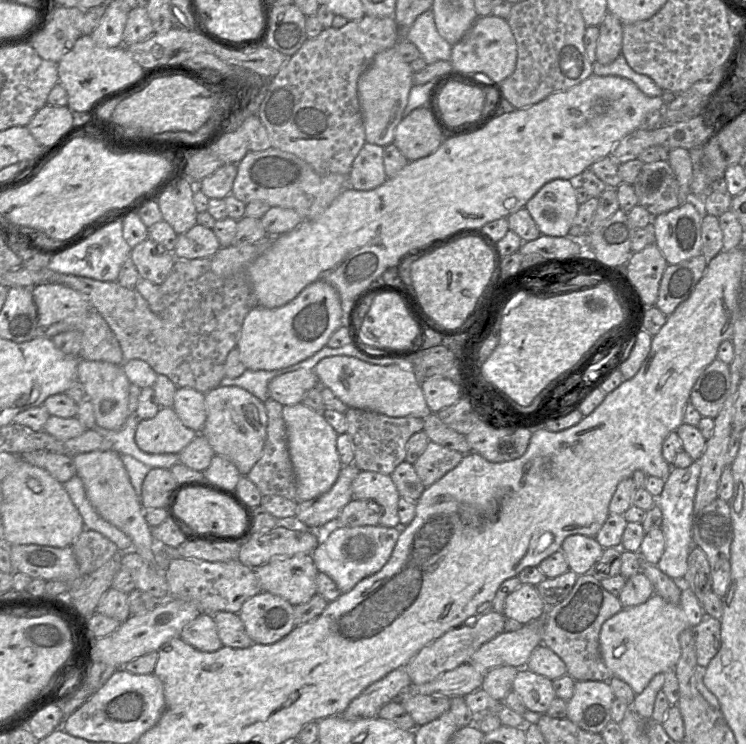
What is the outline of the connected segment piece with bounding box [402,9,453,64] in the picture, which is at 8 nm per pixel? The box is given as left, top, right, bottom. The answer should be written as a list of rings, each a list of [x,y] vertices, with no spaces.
[[[432,9],[420,14],[402,39],[418,47],[426,64],[451,59],[453,45],[439,34]]]

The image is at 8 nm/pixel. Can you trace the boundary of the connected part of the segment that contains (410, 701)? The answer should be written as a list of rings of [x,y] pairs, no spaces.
[[[401,694],[399,698],[394,699],[399,700],[403,707],[409,712],[412,716],[416,726],[422,726],[428,722],[431,722],[441,716],[443,713],[450,710],[451,698],[445,695],[410,695],[410,694]]]

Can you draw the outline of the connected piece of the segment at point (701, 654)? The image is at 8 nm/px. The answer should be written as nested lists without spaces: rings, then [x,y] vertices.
[[[704,613],[702,621],[692,628],[697,664],[706,668],[721,647],[721,623],[719,619]]]

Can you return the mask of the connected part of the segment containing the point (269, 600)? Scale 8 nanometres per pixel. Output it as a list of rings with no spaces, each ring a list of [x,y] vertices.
[[[265,591],[247,599],[239,616],[249,637],[259,644],[273,644],[295,627],[294,606]]]

